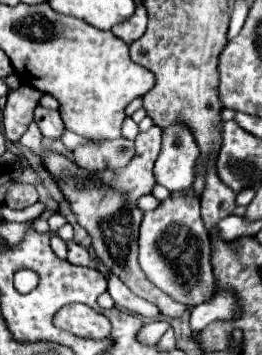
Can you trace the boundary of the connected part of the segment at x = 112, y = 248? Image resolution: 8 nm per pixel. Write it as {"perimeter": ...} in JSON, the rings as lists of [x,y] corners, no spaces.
{"perimeter":[[[32,122],[28,126],[28,130],[22,134],[20,144],[28,150],[32,150],[34,154],[38,154],[42,158],[44,168],[52,174],[54,182],[58,184],[58,188],[64,194],[64,200],[68,202],[70,210],[74,212],[78,224],[90,234],[94,250],[98,260],[110,268],[136,296],[156,304],[162,314],[166,318],[178,318],[184,314],[186,306],[178,304],[176,300],[172,300],[170,296],[166,296],[162,290],[158,290],[140,270],[138,266],[138,226],[142,222],[142,210],[138,208],[138,198],[144,194],[150,194],[152,188],[156,186],[154,180],[154,162],[160,154],[160,134],[162,130],[158,126],[152,126],[146,132],[140,132],[134,138],[136,144],[136,156],[126,164],[126,168],[118,168],[118,170],[104,170],[104,172],[88,172],[82,170],[74,160],[46,150],[42,144],[42,132],[38,130],[38,124]]]}

